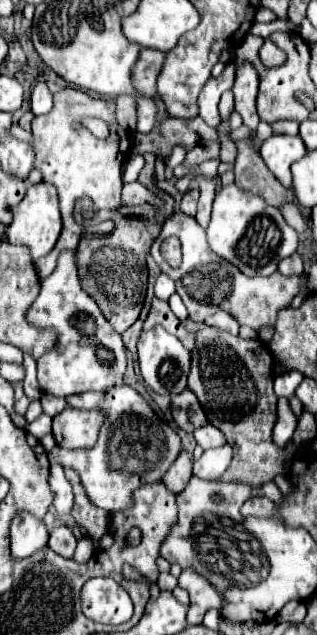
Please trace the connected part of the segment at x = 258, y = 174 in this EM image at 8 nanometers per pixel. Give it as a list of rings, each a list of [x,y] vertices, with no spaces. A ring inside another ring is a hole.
[[[248,137],[236,141],[236,149],[238,149],[238,157],[234,165],[236,185],[244,187],[246,191],[260,193],[262,197],[266,197],[270,205],[278,209],[284,203],[294,201],[294,191],[276,181],[272,171],[268,171],[268,167],[260,159],[260,151],[254,147],[254,143]],[[250,155],[258,155],[258,157],[250,157]]]

